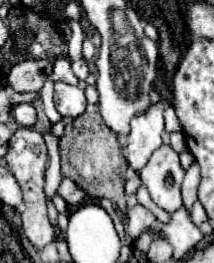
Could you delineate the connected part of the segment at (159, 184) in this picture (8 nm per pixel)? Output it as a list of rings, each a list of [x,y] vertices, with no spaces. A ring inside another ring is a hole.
[[[170,145],[156,149],[146,167],[140,171],[142,185],[150,191],[150,197],[166,211],[178,211],[178,207],[182,207],[182,177],[184,169],[180,167],[178,153]]]

